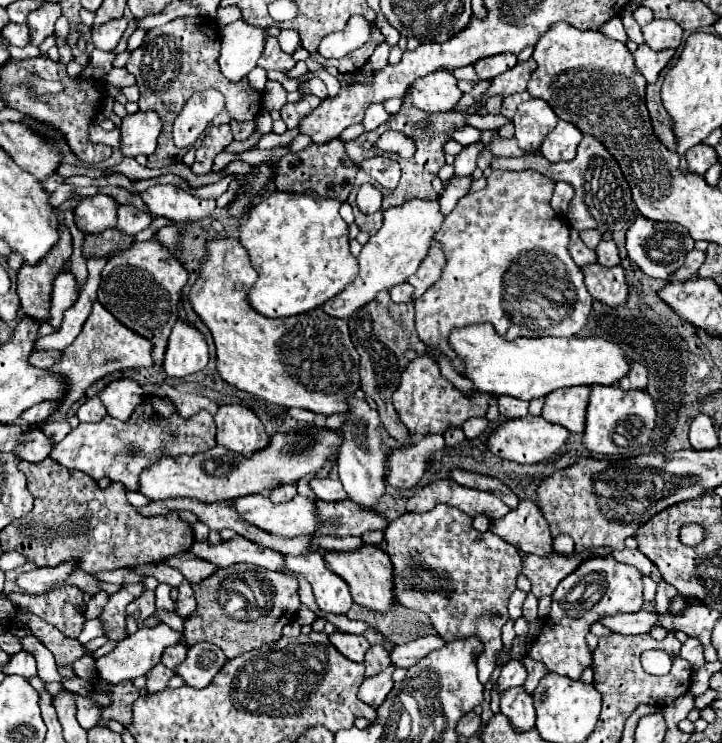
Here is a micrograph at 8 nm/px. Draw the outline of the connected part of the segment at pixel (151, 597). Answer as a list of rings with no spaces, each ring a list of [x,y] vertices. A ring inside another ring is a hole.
[[[151,590],[144,591],[141,597],[127,605],[128,615],[133,614],[133,611],[139,612],[139,617],[137,619],[138,623],[144,621],[149,616],[151,616],[155,610],[155,593]]]

